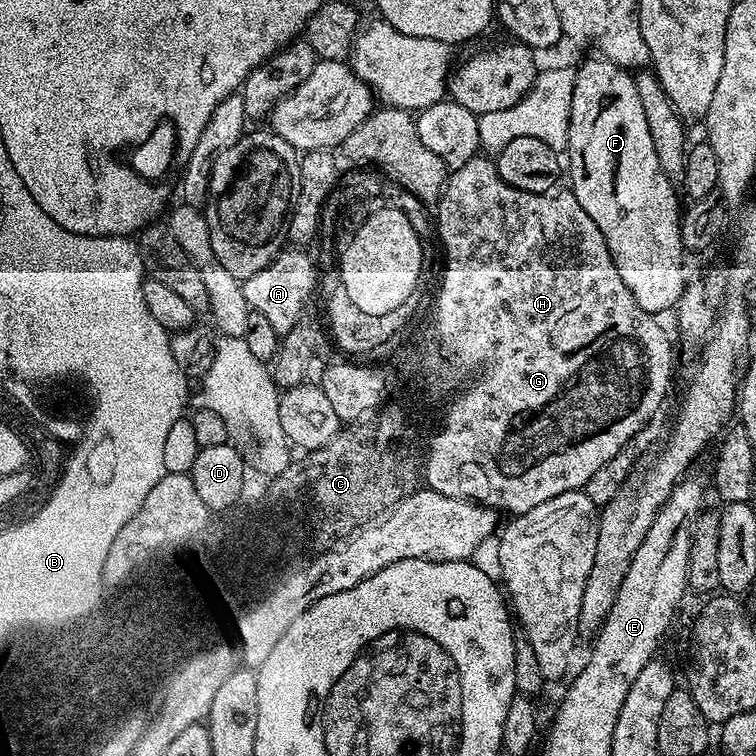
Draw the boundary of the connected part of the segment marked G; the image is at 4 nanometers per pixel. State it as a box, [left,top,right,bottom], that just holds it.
[428,154,672,516]

